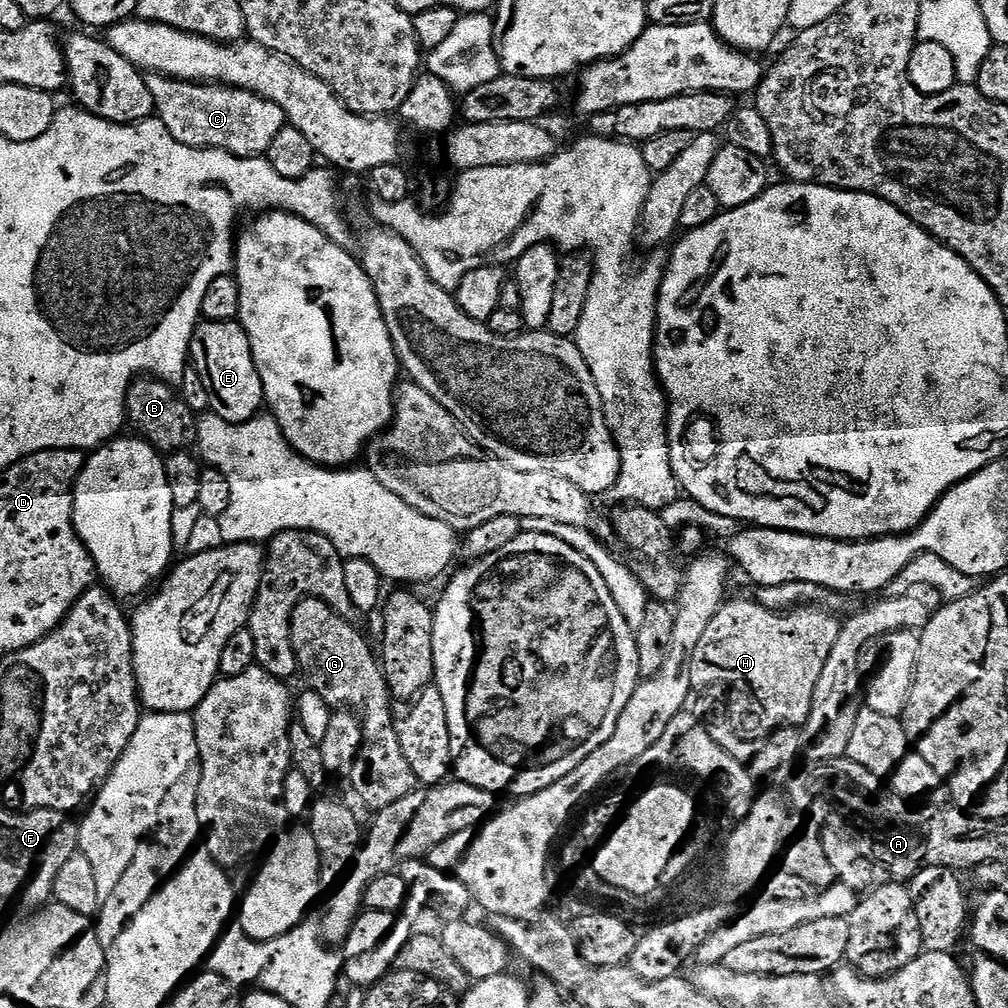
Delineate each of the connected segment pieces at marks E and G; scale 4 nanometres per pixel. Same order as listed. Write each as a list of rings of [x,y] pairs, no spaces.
[[[236,320],[226,322],[197,323],[190,345],[190,364],[202,378],[202,386],[206,386],[206,394],[210,394],[210,409],[218,418],[231,424],[245,424],[248,420],[257,419],[258,413],[265,407],[262,378],[254,366],[254,354],[250,350],[250,338],[246,330]]]
[[[308,596],[302,602],[298,602],[298,606],[294,606],[294,614],[290,618],[290,638],[292,639],[292,645],[294,646],[294,654],[296,655],[296,663],[298,665],[299,671],[304,672],[304,676],[308,679],[307,687],[318,693],[322,699],[328,704],[328,707],[333,710],[351,710],[359,715],[360,724],[364,729],[362,730],[362,746],[358,750],[358,758],[354,762],[352,767],[352,774],[350,777],[350,783],[352,783],[352,788],[356,791],[356,796],[365,804],[366,807],[372,808],[373,813],[380,812],[386,806],[390,806],[398,800],[398,798],[404,798],[406,794],[416,791],[418,787],[418,781],[414,770],[410,770],[410,762],[406,762],[406,754],[402,754],[402,742],[398,742],[398,730],[396,725],[398,723],[397,717],[394,715],[392,717],[392,707],[394,707],[394,701],[392,698],[391,692],[389,692],[388,687],[386,686],[386,678],[384,677],[384,669],[378,663],[377,653],[374,651],[373,645],[372,648],[368,645],[368,640],[363,636],[362,633],[356,629],[357,625],[351,620],[342,618],[325,602],[321,600],[318,596]]]

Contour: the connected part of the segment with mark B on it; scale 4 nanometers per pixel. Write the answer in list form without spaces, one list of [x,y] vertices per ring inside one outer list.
[[[136,378],[128,387],[128,397],[124,400],[127,423],[133,424],[140,431],[137,433],[161,454],[191,449],[200,434],[197,413],[186,406],[183,395],[172,388],[175,387],[171,383],[159,378]]]

